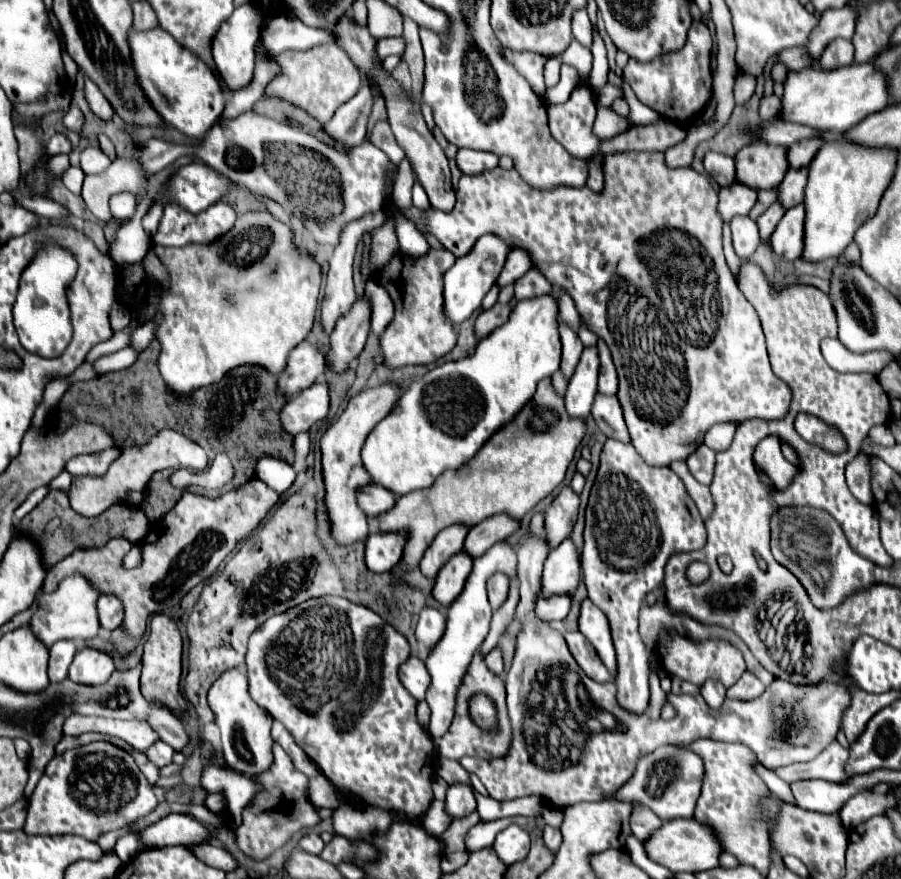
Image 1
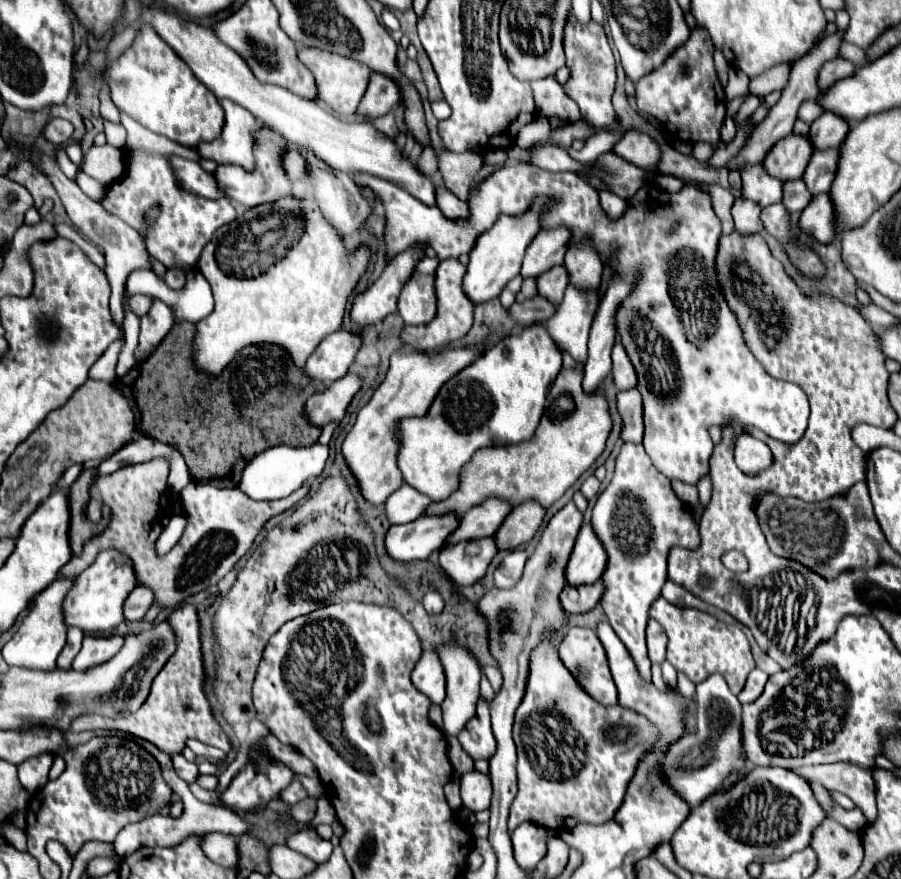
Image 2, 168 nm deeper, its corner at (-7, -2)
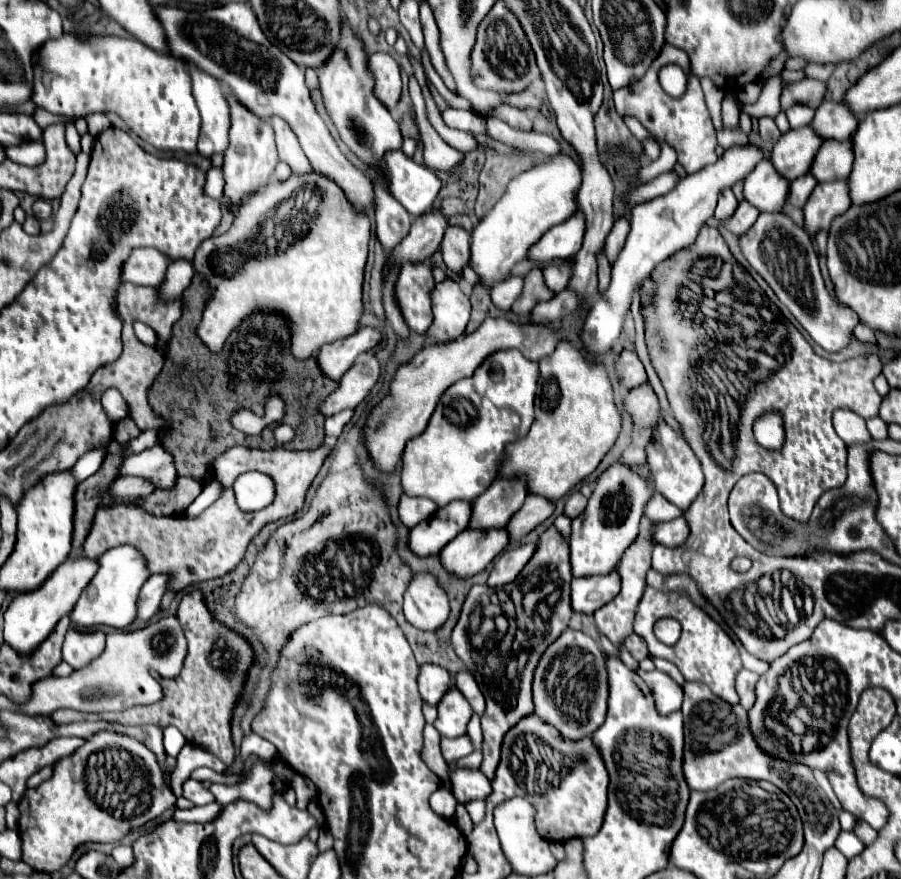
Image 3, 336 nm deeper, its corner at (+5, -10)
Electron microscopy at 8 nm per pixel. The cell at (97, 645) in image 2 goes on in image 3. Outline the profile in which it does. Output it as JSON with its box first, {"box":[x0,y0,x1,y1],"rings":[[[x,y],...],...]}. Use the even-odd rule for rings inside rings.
{"box":[63,628,105,670],"rings":[[[69,628],[65,642],[63,642],[63,660],[71,664],[75,670],[87,666],[95,660],[105,648],[105,634],[103,632],[79,632]]]}

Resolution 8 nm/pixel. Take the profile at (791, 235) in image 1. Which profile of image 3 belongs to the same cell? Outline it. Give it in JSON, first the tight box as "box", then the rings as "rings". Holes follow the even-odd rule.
{"box":[805,180,851,234],"rings":[[[833,180],[817,184],[809,202],[805,204],[805,230],[817,234],[819,230],[829,230],[829,222],[851,206],[849,180]]]}

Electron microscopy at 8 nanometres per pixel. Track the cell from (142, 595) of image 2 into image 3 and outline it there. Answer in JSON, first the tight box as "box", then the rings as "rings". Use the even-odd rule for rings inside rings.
{"box":[137,574,171,622],"rings":[[[153,574],[145,582],[145,586],[141,588],[141,598],[139,598],[139,608],[137,608],[137,614],[139,614],[137,618],[139,620],[147,622],[157,614],[157,610],[161,606],[161,598],[167,590],[169,578],[171,578],[169,574]]]}

